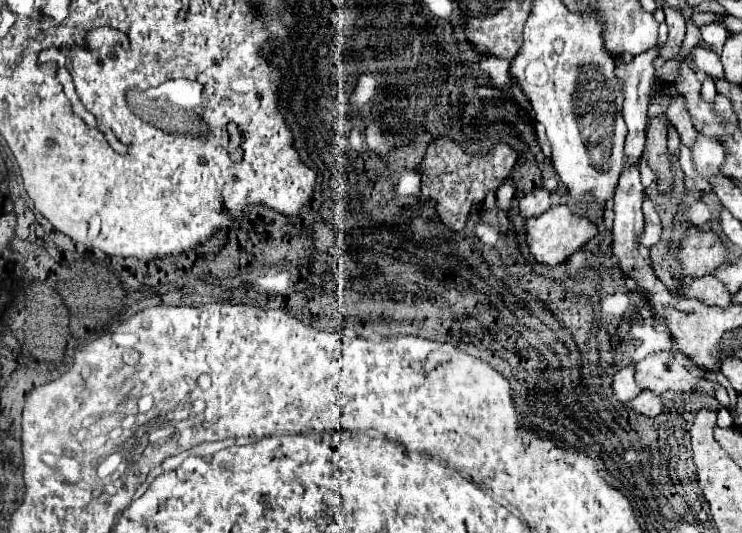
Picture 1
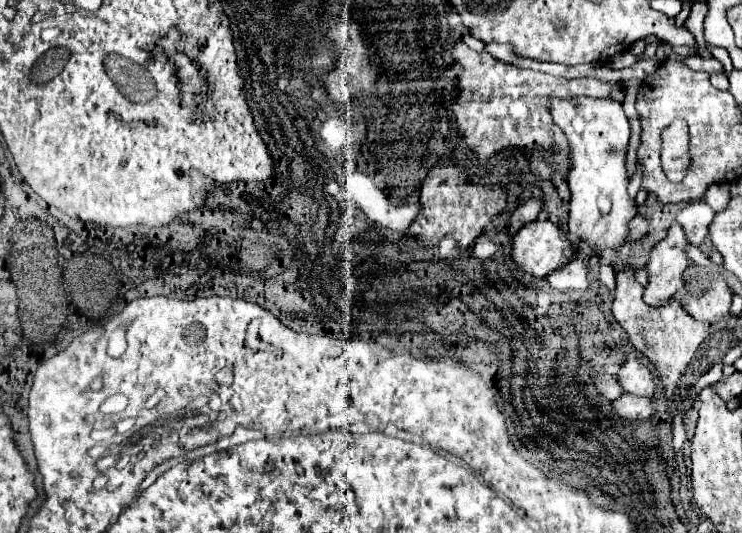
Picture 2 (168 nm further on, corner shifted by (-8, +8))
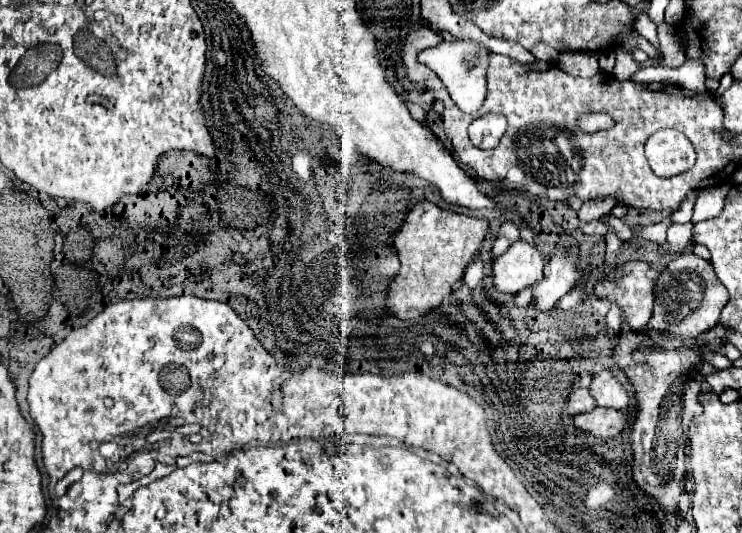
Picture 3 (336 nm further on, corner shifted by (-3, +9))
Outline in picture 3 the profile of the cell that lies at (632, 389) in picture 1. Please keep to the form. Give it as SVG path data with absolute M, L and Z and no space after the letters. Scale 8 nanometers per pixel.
M578 388L570 394L570 400L568 400L568 412L570 416L576 416L580 412L586 412L586 410L592 410L596 406L596 400L592 398L592 392L590 388Z

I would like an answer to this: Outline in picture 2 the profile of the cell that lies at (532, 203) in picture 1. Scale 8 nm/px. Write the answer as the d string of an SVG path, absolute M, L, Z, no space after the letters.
M535 199L519 205L509 219L509 237L513 237L523 225L537 221L539 211L541 211L541 201L535 201Z

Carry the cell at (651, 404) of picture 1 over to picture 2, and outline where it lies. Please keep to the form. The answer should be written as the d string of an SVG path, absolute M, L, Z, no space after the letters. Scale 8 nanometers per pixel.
M621 395L611 405L617 411L617 415L621 419L627 419L627 421L643 421L643 419L649 419L653 415L653 411L655 411L653 409L653 399L633 397L633 395Z

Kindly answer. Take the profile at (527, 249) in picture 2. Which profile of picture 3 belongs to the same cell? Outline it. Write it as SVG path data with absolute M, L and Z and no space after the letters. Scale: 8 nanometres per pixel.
M516 240L494 260L494 284L500 292L518 294L522 288L542 280L544 258L534 242Z

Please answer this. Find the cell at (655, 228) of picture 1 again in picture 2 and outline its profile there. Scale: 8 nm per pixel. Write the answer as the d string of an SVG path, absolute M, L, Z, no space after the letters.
M639 215L637 219L633 219L631 221L631 227L629 227L629 237L627 237L627 241L637 241L637 239L641 239L645 233L647 233L647 219L643 217L643 215Z

